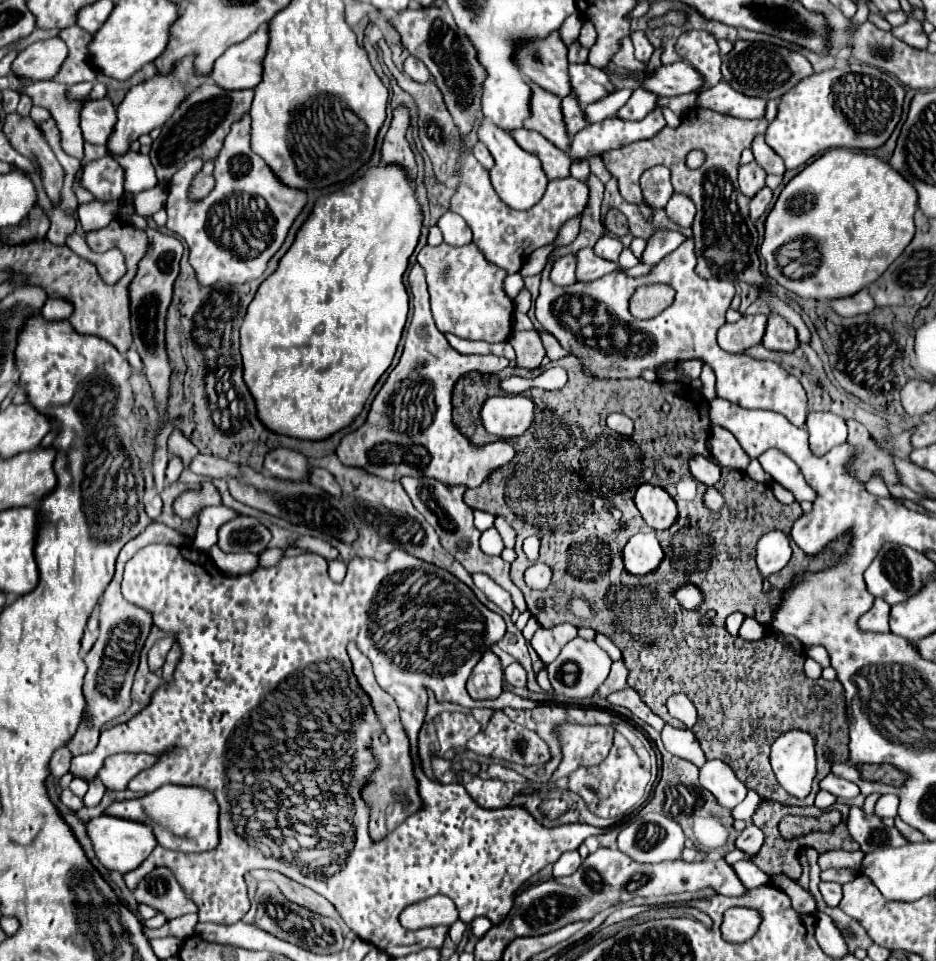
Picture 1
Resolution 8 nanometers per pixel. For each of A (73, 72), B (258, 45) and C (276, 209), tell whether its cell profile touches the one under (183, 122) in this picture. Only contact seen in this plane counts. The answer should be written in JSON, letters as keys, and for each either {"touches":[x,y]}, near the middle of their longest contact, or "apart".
{"A":"apart","B":{"touches":[228,89]},"C":{"touches":[226,135]}}

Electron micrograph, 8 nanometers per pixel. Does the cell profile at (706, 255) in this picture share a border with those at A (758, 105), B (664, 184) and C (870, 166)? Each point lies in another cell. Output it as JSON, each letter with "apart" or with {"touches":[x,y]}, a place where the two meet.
{"A":{"touches":[729,114]},"B":{"touches":[651,168]},"C":{"touches":[758,253]}}

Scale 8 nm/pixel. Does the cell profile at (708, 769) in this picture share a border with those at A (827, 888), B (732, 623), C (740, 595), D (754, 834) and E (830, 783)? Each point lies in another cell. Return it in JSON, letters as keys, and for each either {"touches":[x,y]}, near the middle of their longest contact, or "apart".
{"A":"apart","B":"apart","C":{"touches":[731,769]},"D":"apart","E":"apart"}

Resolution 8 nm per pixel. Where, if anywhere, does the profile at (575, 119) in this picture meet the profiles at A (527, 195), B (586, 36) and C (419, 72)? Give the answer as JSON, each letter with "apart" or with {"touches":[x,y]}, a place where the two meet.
{"A":"apart","B":"apart","C":"apart"}

